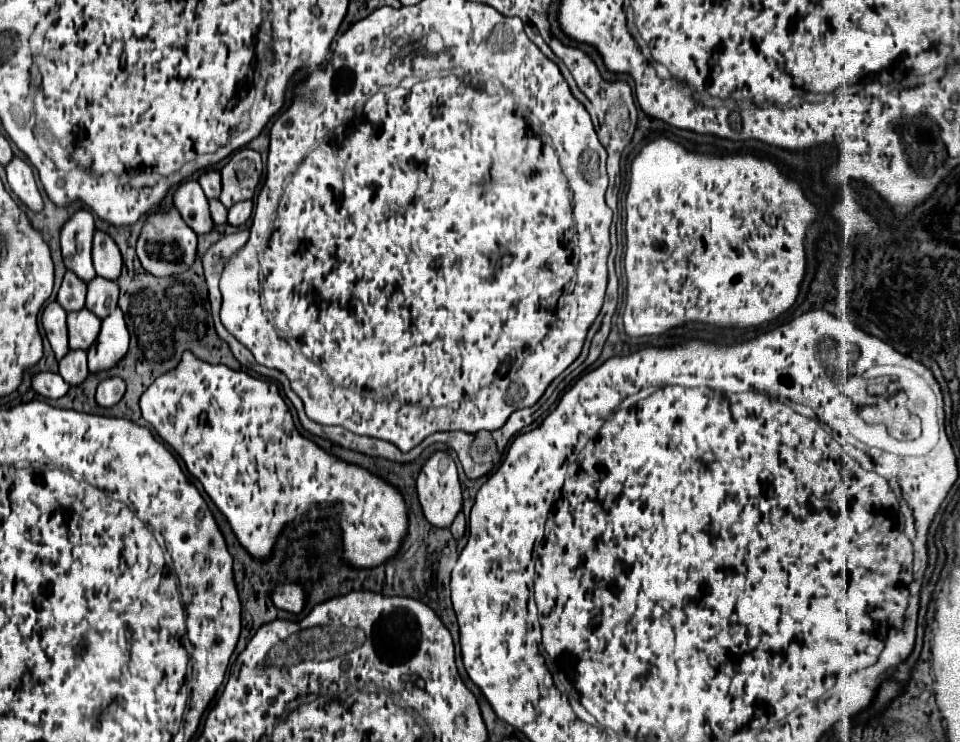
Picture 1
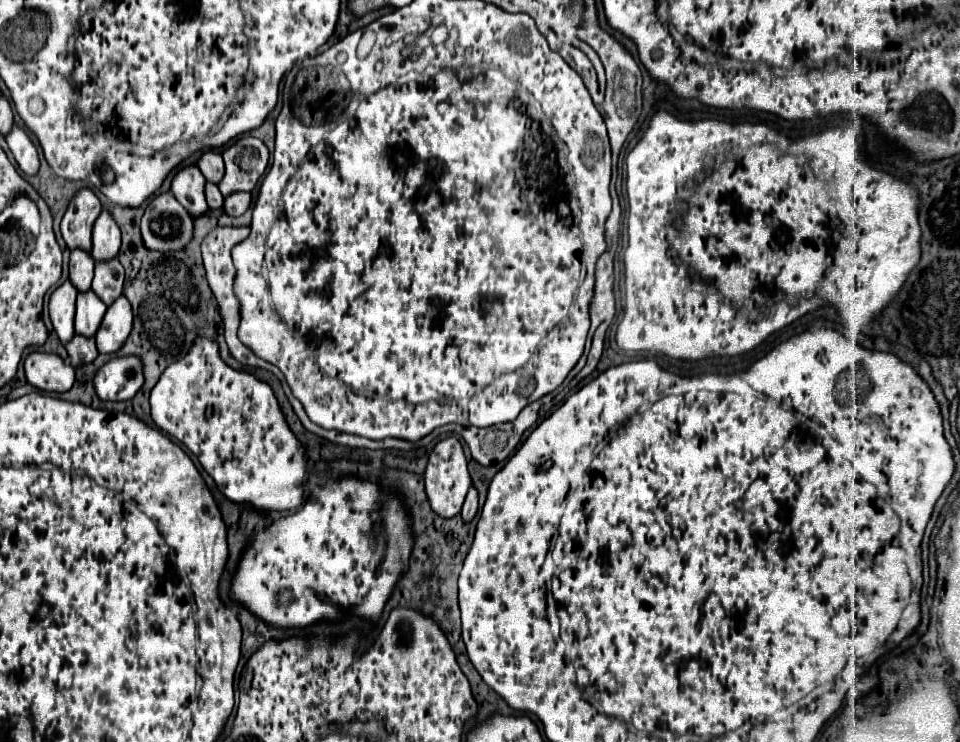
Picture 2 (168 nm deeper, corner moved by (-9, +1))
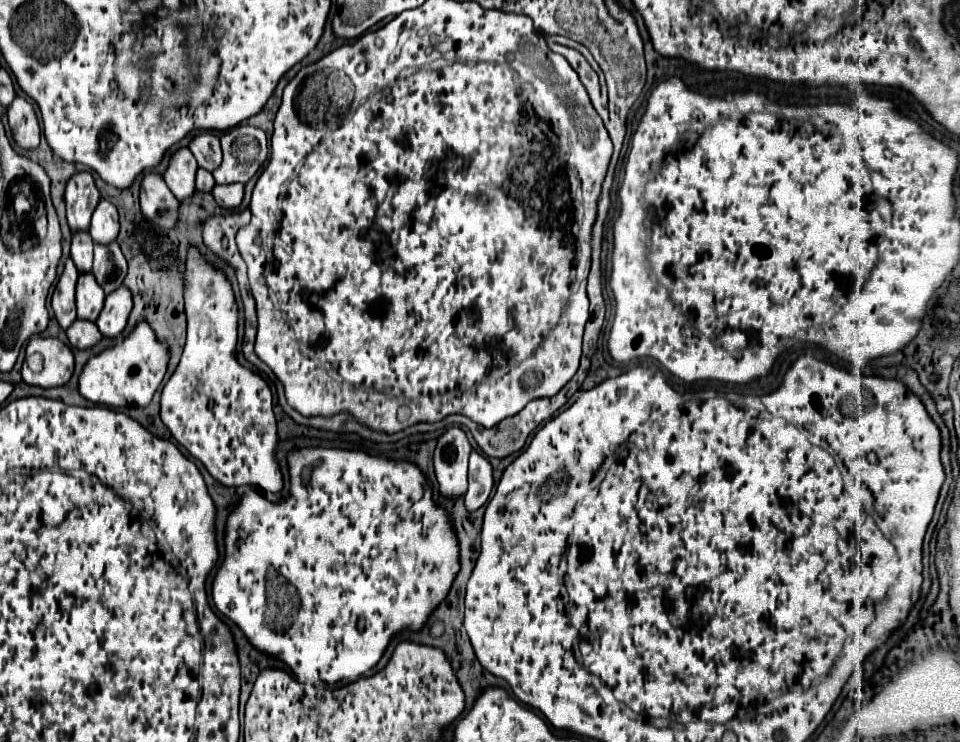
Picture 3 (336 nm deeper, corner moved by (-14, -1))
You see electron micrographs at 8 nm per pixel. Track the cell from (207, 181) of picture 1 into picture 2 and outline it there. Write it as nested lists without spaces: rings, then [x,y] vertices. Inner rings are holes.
[[[205,152],[199,160],[197,160],[197,168],[203,172],[203,176],[213,182],[213,184],[219,184],[219,180],[223,178],[223,172],[225,172],[225,166],[223,166],[223,158],[219,152]]]

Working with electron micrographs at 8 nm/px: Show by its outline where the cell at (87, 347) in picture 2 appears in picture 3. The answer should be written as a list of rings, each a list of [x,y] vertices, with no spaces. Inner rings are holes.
[[[76,320],[68,330],[68,340],[70,340],[70,346],[72,348],[78,348],[78,350],[86,350],[86,348],[92,348],[94,344],[98,344],[102,340],[102,334],[100,330],[96,328],[96,324],[92,322],[84,322],[84,320]]]

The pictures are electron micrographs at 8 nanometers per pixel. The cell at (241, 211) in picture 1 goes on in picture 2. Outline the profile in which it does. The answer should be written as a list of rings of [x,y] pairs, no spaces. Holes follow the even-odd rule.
[[[235,192],[229,194],[223,202],[223,212],[227,212],[229,216],[241,216],[251,204],[251,194],[249,192]]]

